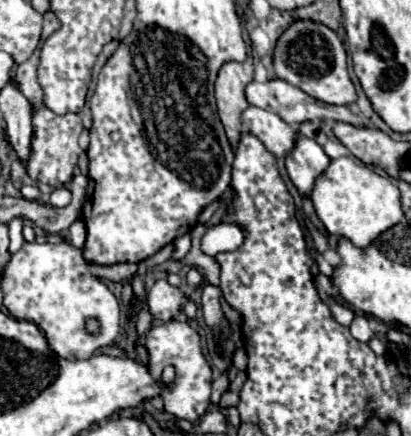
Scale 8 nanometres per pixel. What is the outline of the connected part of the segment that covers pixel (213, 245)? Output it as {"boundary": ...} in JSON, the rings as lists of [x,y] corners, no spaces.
{"boundary":[[[220,221],[212,229],[208,229],[202,237],[202,251],[206,255],[216,255],[220,251],[236,251],[244,241],[244,229],[238,225],[228,225]]]}

